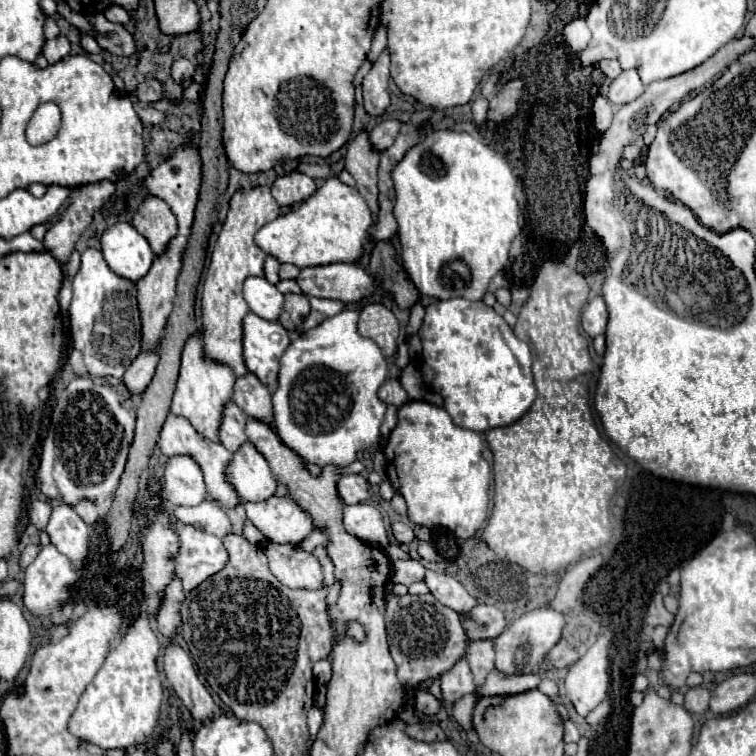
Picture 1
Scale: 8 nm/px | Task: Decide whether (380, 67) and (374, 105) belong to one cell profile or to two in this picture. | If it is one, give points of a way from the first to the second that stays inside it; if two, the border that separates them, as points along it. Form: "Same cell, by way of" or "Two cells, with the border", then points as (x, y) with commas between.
Same cell, by way of (374, 79)

